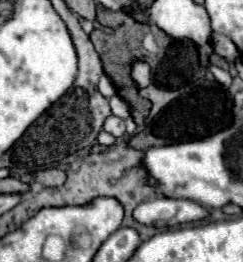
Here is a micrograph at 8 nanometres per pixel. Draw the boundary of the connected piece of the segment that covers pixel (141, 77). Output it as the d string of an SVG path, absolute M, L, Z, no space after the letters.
M147 62L133 64L133 80L135 80L137 88L147 88L151 84L151 68L147 66Z

